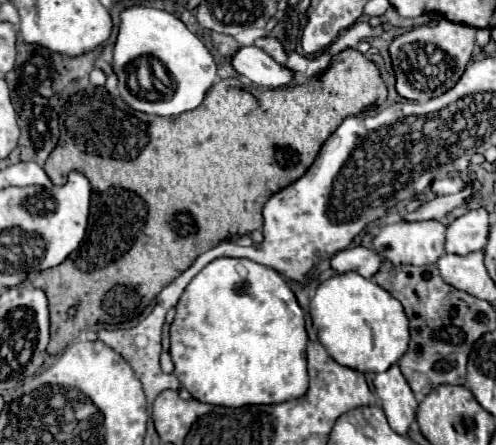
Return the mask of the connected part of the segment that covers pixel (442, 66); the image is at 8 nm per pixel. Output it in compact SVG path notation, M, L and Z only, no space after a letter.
M441 19L435 25L415 27L393 39L389 55L395 73L397 93L411 101L429 101L447 93L463 75L475 47L475 29Z

